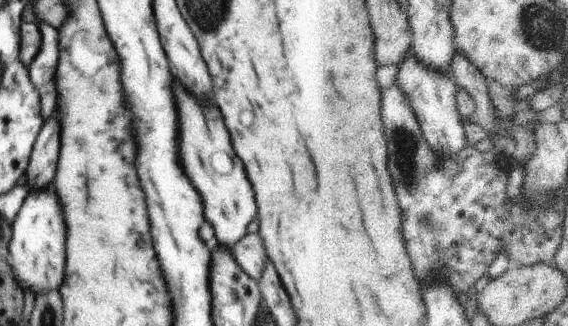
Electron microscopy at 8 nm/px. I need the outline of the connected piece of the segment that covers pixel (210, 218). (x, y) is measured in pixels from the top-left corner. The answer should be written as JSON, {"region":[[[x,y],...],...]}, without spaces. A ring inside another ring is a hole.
{"region":[[[174,81],[174,97],[178,109],[178,147],[182,169],[186,169],[186,175],[204,201],[204,217],[214,227],[218,243],[231,250],[234,243],[246,235],[246,227],[256,217],[252,185],[246,179],[242,161],[232,149],[230,133],[226,131],[218,107],[214,107],[212,101],[196,101],[178,81]]]}

